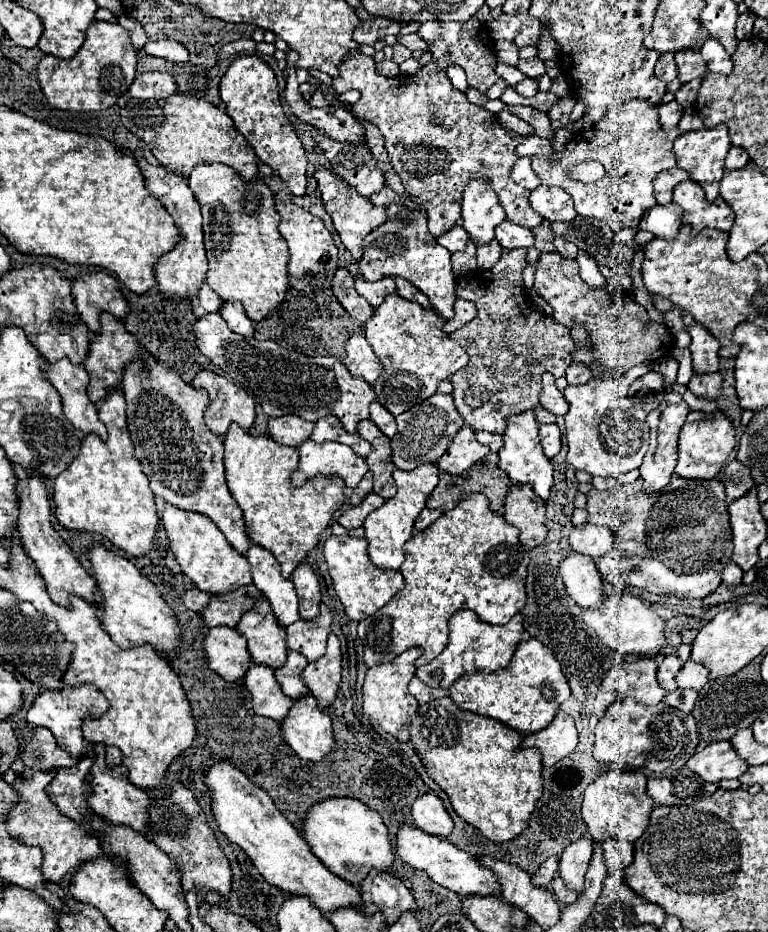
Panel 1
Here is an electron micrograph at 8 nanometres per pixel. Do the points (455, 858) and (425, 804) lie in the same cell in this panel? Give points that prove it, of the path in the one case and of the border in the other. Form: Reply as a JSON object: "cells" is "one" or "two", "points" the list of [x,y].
{"cells":"two","points":[[413,824],[418,829],[424,831],[424,833],[429,833],[430,835],[437,835],[438,837],[446,838]]}

